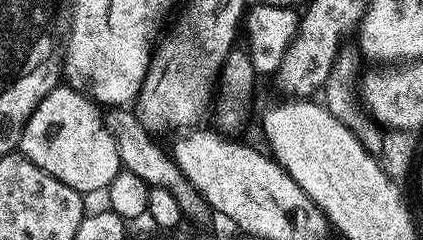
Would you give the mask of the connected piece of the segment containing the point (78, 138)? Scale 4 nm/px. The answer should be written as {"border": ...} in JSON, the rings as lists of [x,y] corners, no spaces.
{"border":[[[60,86],[33,110],[19,140],[22,155],[81,194],[102,193],[121,171],[119,147],[102,111],[82,92]]]}

